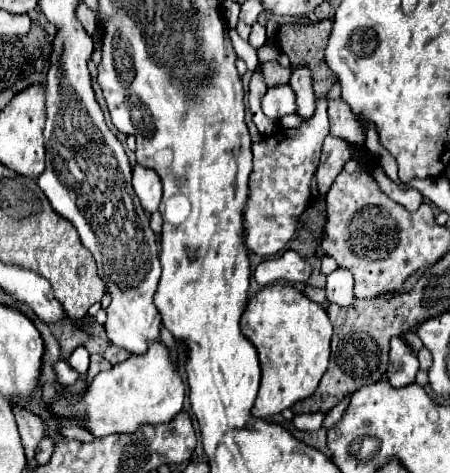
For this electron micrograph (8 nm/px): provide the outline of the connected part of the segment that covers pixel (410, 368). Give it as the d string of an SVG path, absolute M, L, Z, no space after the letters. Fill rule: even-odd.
M392 338L390 342L390 364L388 364L388 382L394 388L404 388L414 382L418 372L418 358L414 350L406 344L404 338Z

